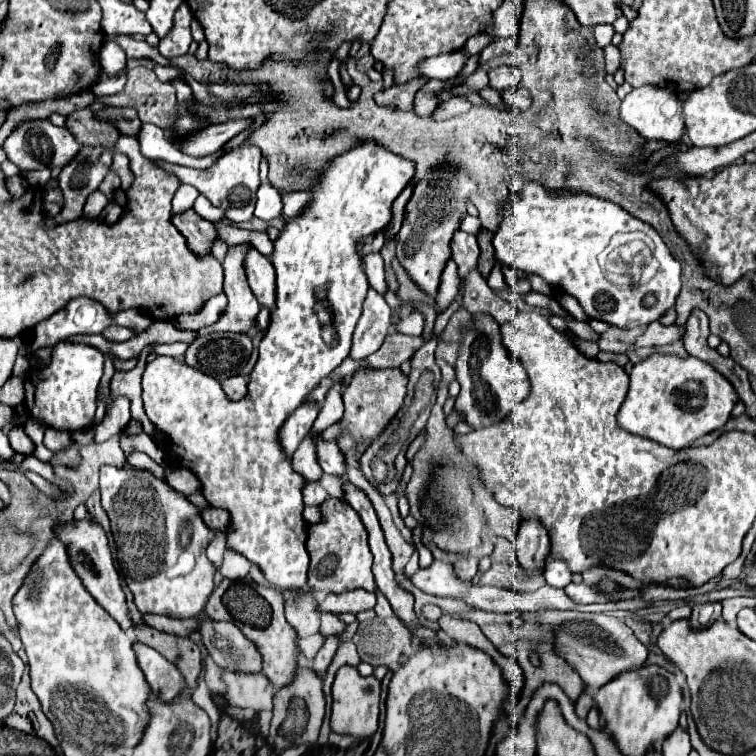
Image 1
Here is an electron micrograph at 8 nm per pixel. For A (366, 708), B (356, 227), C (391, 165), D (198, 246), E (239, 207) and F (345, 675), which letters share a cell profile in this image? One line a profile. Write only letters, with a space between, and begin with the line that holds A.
A F
B C
D
E

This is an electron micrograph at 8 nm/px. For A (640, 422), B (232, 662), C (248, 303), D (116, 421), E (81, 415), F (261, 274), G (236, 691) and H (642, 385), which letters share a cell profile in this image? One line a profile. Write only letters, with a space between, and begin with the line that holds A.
A H
B
C
D
E
F
G

